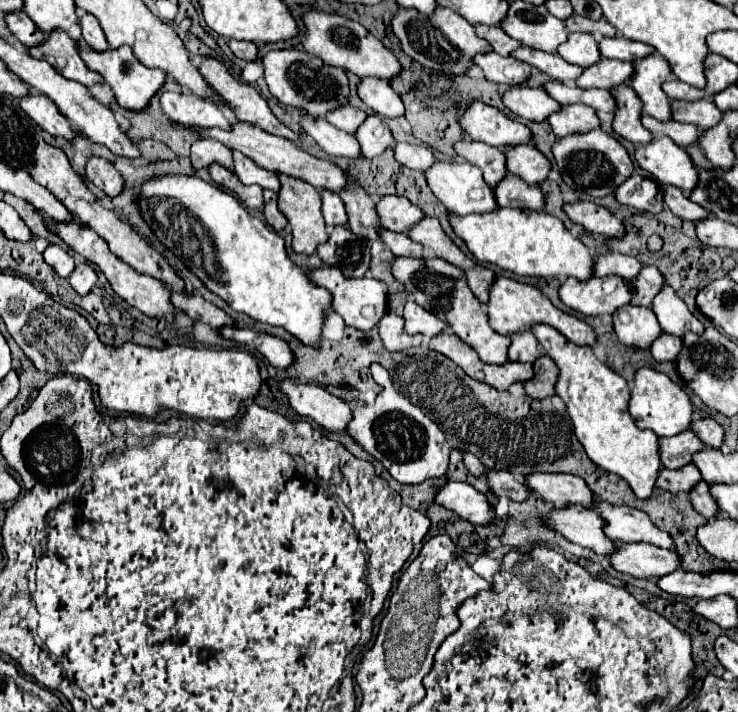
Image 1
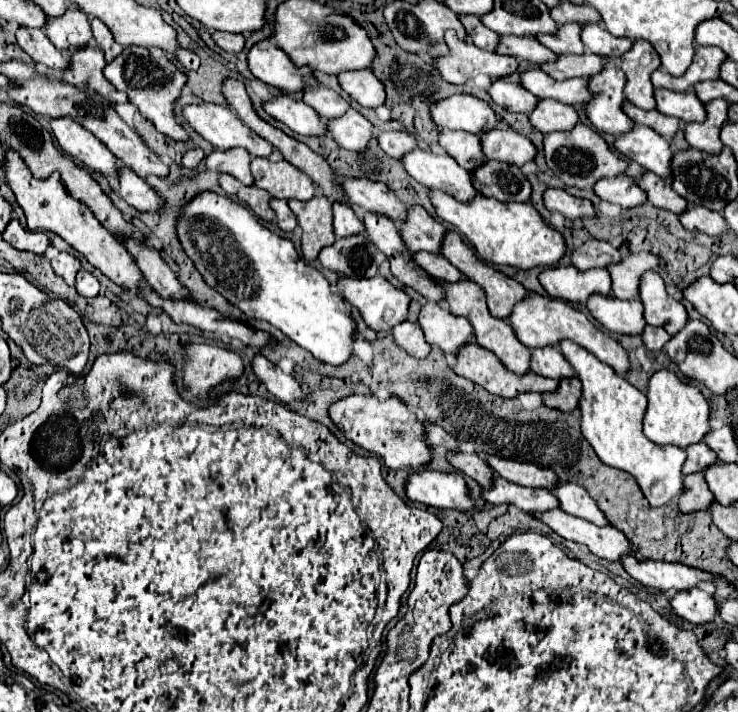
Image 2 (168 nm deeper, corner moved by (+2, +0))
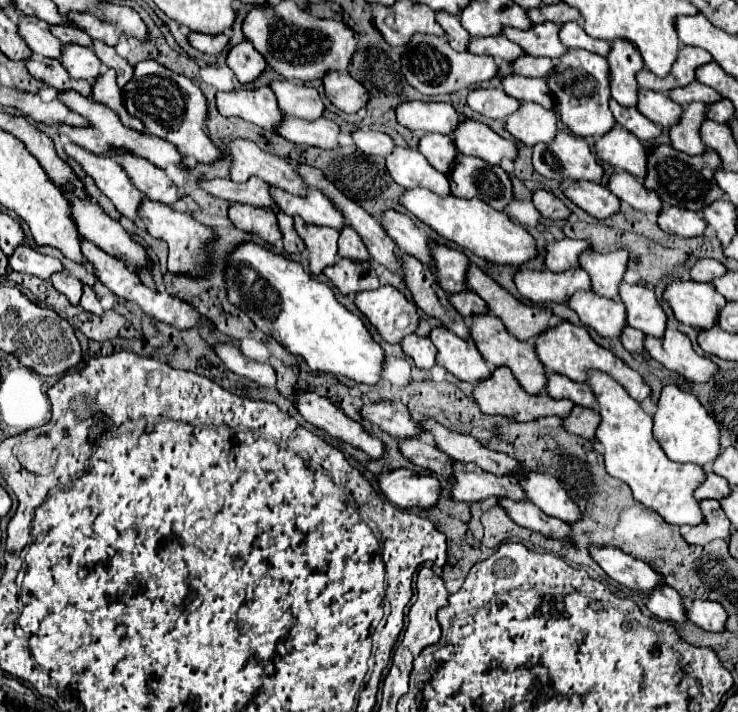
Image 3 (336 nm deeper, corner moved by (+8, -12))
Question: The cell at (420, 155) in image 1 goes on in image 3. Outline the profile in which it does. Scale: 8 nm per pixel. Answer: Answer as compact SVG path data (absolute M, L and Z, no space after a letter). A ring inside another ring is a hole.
M361 128L361 130L353 132L353 140L365 154L383 156L383 158L389 156L389 152L393 152L393 148L395 148L395 142L391 136L387 136L383 132L373 132L369 128Z

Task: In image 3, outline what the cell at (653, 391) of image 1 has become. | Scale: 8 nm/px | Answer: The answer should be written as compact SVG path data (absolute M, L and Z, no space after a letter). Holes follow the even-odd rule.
M673 384L661 390L657 410L653 414L653 436L657 442L661 442L665 456L669 456L669 460L673 462L693 462L709 466L721 450L717 422L709 416L709 412L693 394L683 392Z

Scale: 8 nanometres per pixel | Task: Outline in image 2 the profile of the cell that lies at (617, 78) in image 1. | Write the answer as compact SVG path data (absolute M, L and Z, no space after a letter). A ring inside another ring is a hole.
M559 54L555 62L547 62L541 64L541 70L555 76L555 80L565 80L571 76L579 76L579 78L587 78L593 76L595 72L599 72L599 68L603 66L603 56L597 54Z

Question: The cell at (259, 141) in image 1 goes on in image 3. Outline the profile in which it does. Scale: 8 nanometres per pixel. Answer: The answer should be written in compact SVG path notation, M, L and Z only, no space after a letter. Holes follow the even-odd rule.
M385 210L379 216L381 226L385 228L387 236L399 246L401 252L415 256L417 260L431 264L431 254L429 254L429 238L423 230L419 230L413 220L397 210Z

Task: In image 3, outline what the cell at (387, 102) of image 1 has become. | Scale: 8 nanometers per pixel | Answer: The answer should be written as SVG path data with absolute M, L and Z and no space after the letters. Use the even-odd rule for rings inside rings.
M329 72L323 76L327 98L347 114L355 114L365 104L369 104L369 92L365 92L363 84L353 80L349 72Z

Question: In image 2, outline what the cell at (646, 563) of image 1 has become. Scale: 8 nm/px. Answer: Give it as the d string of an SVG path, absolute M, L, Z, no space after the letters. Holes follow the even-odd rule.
M559 508L547 512L535 512L533 516L543 524L547 524L555 534L563 536L565 540L585 544L599 558L619 562L625 554L633 554L631 544L627 544L627 538L623 538L623 534L617 528L591 524L583 518L565 514Z

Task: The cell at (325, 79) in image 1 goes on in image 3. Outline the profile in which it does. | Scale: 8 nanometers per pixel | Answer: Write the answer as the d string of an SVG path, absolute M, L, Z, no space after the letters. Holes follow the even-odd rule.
M243 40L241 44L237 44L235 48L229 50L227 54L227 66L235 72L237 80L241 84L253 84L263 72L265 72L265 58L253 48L253 44L249 44L247 40Z

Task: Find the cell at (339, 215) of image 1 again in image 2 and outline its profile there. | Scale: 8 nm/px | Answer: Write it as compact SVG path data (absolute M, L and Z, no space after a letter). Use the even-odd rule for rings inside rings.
M333 204L333 214L335 214L333 228L335 228L335 234L339 238L353 236L353 234L363 234L365 232L363 222L357 218L353 208L349 208L345 204Z

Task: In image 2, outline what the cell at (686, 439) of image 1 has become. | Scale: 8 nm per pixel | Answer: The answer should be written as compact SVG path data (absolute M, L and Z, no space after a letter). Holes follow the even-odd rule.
M705 442L693 444L691 448L685 448L685 450L687 450L687 464L683 468L685 476L695 474L695 472L705 472L711 464L719 462L717 454Z

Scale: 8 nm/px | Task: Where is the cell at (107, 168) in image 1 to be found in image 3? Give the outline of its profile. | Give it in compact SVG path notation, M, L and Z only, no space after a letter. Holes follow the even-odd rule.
M141 200L141 208L139 208L139 220L145 224L147 232L153 238L165 240L169 244L169 272L175 274L191 274L191 276L199 276L205 272L205 254L203 248L205 244L213 238L213 230L203 226L201 222L193 220L189 214L183 212L175 212L173 208L169 208L167 204L161 202L153 202L153 200Z

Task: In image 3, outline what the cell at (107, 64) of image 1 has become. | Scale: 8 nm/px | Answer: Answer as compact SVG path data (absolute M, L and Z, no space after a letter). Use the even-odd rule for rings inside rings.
M153 60L139 62L133 66L133 78L125 84L123 100L127 112L139 118L149 134L175 144L181 156L185 156L189 162L211 164L223 156L219 146L215 146L211 138L203 132L205 118L207 118L205 96L201 88L195 86L187 76L175 74Z

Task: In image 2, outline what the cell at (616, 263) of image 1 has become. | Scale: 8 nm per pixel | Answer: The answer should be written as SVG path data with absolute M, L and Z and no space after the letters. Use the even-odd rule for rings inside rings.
M589 238L585 240L579 248L571 252L571 264L579 270L589 270L589 268L605 268L607 264L621 260L621 252L613 248L609 242Z

